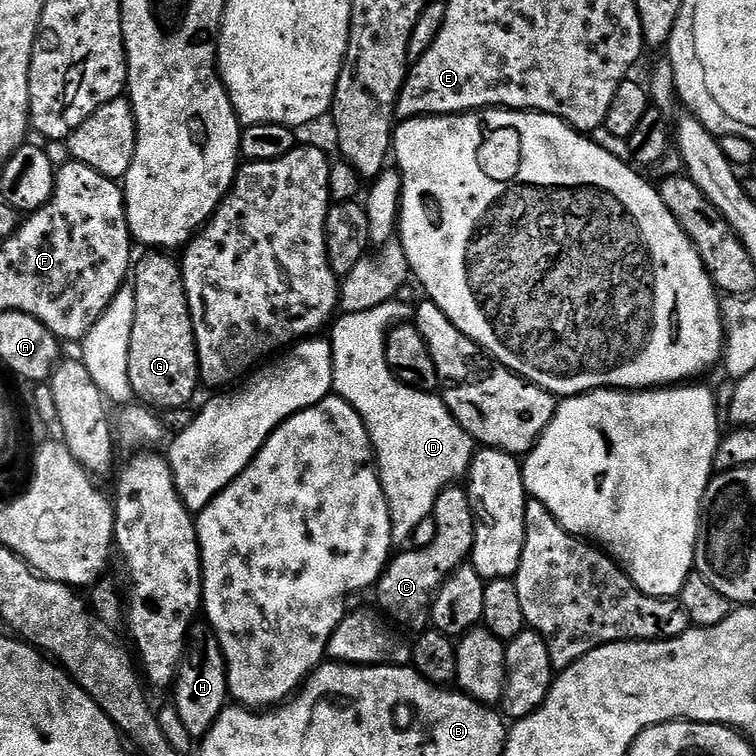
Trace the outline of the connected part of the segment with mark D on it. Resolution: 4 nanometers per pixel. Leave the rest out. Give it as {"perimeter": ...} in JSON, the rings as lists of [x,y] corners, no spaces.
{"perimeter":[[[395,298],[370,310],[361,310],[358,313],[345,312],[330,328],[332,386],[335,395],[342,397],[350,406],[354,406],[370,434],[376,470],[380,473],[380,485],[388,503],[392,543],[396,546],[407,545],[418,522],[435,513],[436,503],[445,488],[451,488],[467,477],[472,457],[478,451],[478,445],[472,439],[472,435],[457,422],[439,395],[420,392],[416,388],[406,386],[393,374],[386,362],[386,342],[390,329],[397,322],[411,317],[413,312],[412,304],[401,304]]]}

